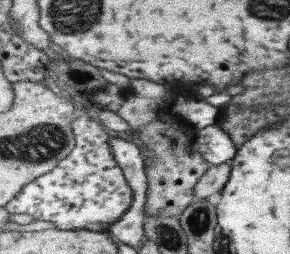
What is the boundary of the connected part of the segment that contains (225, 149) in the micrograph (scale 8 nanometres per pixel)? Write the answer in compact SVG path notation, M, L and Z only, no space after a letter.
M218 124L208 125L197 132L194 148L204 154L204 158L212 166L232 162L239 149L233 138Z

